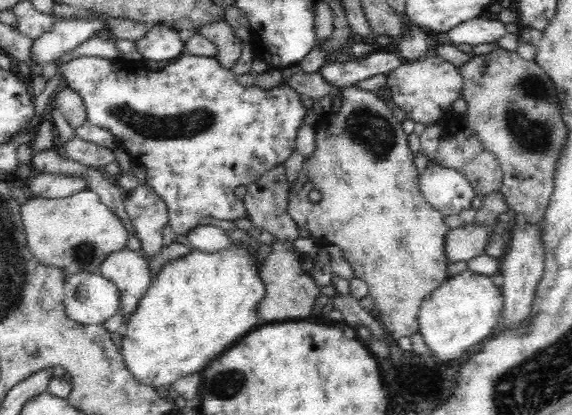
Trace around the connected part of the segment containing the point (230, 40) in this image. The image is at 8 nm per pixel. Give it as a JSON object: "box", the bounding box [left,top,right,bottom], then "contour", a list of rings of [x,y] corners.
{"box":[189,19,245,70],"contour":[[[224,19],[205,24],[197,31],[189,34],[193,33],[198,33],[213,42],[215,47],[217,47],[215,58],[230,70],[239,59],[245,45],[245,43],[233,33],[232,27]]]}

